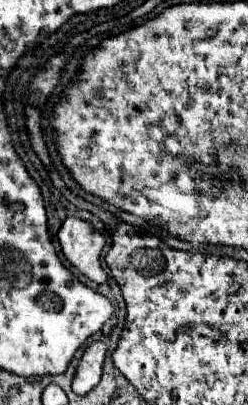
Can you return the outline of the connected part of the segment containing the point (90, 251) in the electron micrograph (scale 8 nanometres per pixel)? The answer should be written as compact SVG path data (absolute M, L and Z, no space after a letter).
M67 217L57 237L65 259L75 269L95 283L107 281L107 275L101 267L101 249L105 247L105 237L99 231L79 217Z

